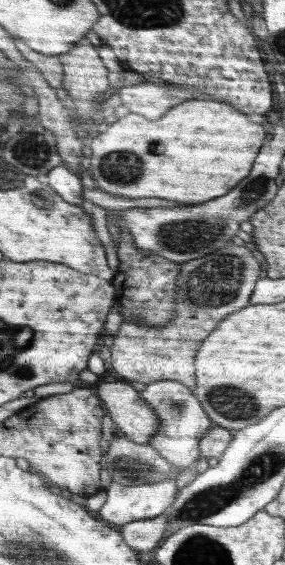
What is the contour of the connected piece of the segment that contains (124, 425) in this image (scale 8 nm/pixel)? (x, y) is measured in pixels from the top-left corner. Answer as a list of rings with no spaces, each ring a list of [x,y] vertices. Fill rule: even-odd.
[[[129,381],[98,382],[96,395],[110,413],[115,430],[133,443],[145,445],[160,428],[160,420],[151,405],[134,390]]]

